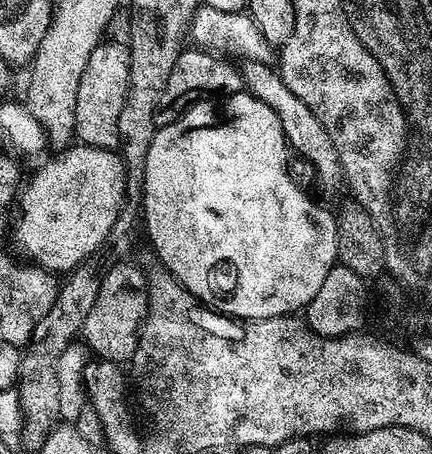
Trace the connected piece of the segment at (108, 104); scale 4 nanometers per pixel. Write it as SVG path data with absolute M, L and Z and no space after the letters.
M103 42L92 50L88 66L80 77L80 90L76 90L76 122L74 135L81 143L111 150L119 147L120 110L130 85L130 49L125 43Z

